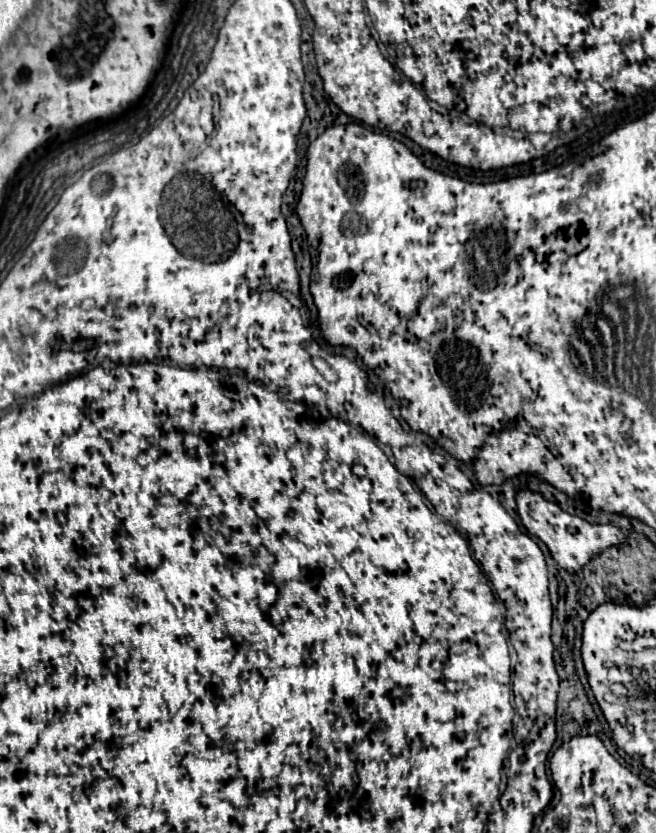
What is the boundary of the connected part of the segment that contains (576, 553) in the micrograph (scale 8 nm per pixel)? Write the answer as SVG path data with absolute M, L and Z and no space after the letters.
M528 488L516 494L516 506L518 506L518 516L524 528L528 530L528 534L540 538L548 546L552 558L568 572L578 572L582 566L588 564L592 556L600 554L608 546L614 546L626 540L626 532L622 532L620 528L610 526L610 524L604 524L604 526L588 524L586 520L564 512L558 504L546 500L540 492L532 492Z

